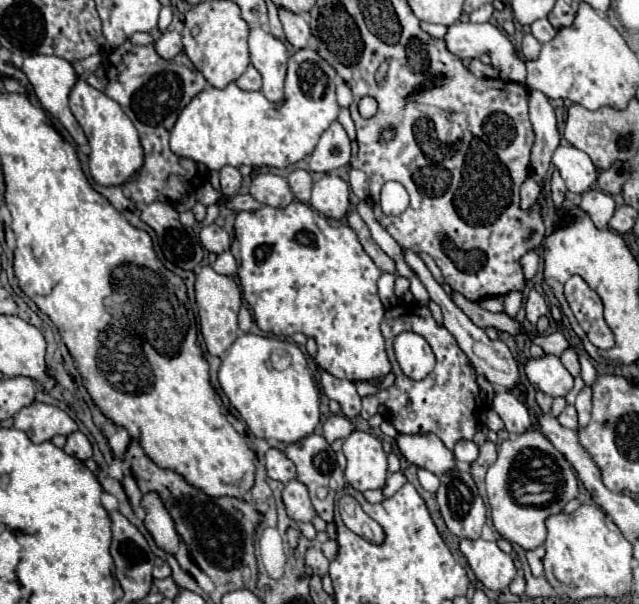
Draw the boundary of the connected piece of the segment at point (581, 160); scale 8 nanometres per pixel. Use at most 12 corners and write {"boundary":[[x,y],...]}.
{"boundary":[[574,146],[552,156],[566,186],[586,192],[598,178],[590,156]]}

